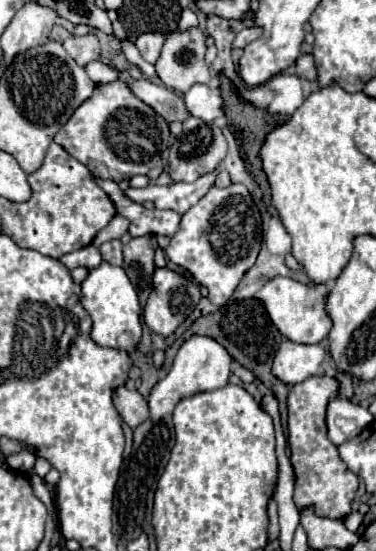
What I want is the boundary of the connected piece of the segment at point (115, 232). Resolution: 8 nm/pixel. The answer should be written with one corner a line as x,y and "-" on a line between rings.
115,216
103,230
98,232
92,244
99,248
101,244
109,240
120,239
128,231
128,228
129,220
125,220
123,216

